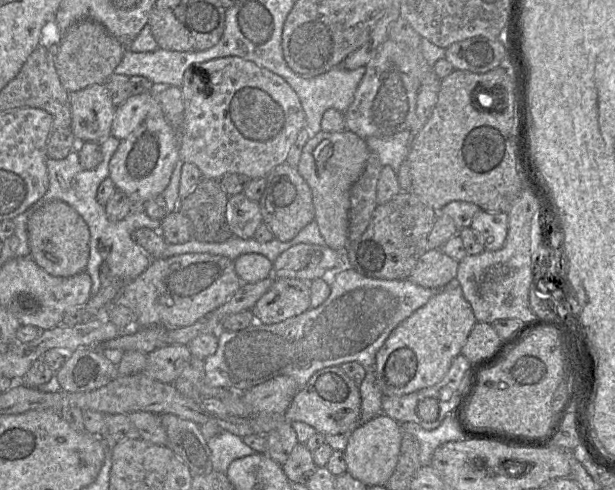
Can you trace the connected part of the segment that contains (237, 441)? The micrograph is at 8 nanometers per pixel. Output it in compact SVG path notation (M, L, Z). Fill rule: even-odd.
M225 430L208 439L207 444L212 455L213 470L224 474L232 461L255 453L240 436Z

